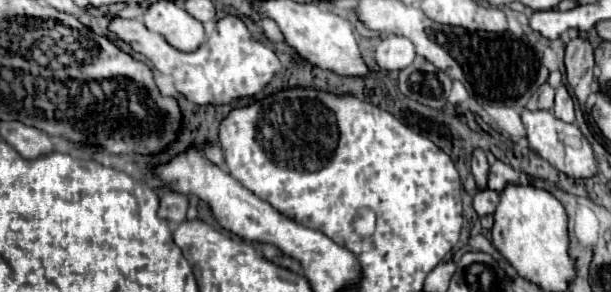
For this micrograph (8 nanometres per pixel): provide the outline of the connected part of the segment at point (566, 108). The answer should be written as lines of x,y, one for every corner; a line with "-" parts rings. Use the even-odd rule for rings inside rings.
559,86
557,88
557,94
555,94
555,108
553,108
555,116
563,122
575,122
575,110
573,110
573,100
567,92
565,86

